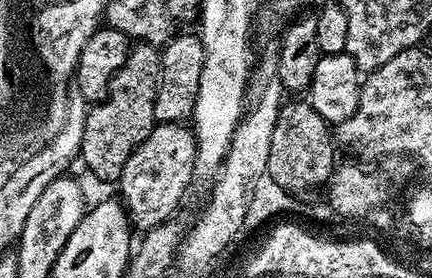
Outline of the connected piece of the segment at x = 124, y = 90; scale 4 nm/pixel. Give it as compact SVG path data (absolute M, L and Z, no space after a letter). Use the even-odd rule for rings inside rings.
M149 43L135 44L128 59L124 59L124 67L116 71L105 97L91 104L86 114L80 161L90 168L92 176L110 183L117 182L132 151L136 151L136 147L154 130L156 95L161 83L161 52Z

